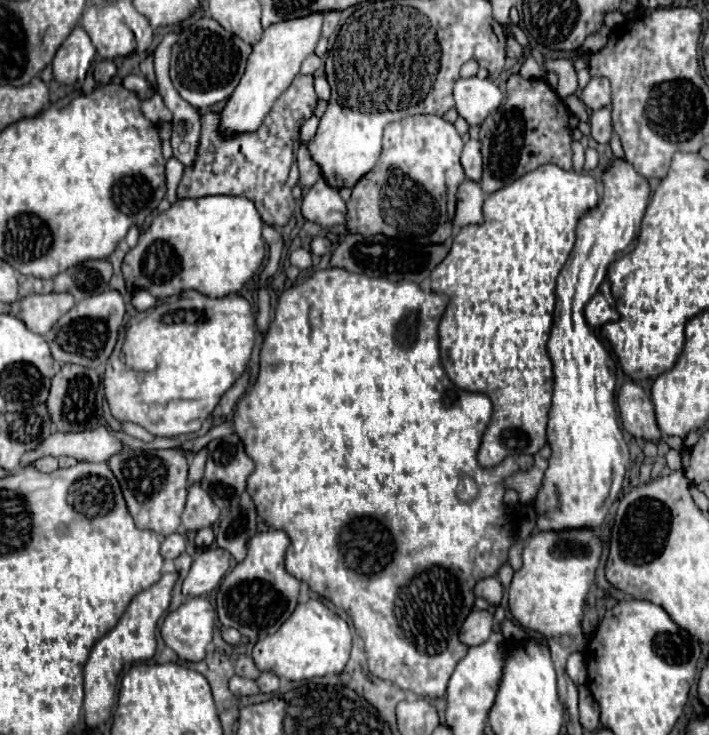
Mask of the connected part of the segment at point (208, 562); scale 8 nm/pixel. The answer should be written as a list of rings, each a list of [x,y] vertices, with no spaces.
[[[215,547],[205,549],[191,565],[189,575],[183,581],[183,595],[185,597],[199,597],[211,593],[223,579],[229,569],[231,555],[227,551]]]

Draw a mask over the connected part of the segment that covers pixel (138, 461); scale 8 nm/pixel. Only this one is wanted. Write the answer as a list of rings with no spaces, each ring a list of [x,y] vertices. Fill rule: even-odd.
[[[123,449],[121,453],[115,453],[107,461],[109,469],[117,477],[123,497],[127,501],[127,509],[139,529],[149,529],[159,535],[171,535],[181,525],[181,513],[185,507],[187,497],[187,459],[177,449]]]

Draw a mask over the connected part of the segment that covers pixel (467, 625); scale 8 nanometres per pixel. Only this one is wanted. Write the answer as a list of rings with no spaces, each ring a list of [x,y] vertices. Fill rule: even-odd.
[[[473,609],[459,631],[459,641],[465,643],[467,647],[481,645],[489,639],[489,635],[493,631],[491,627],[493,627],[493,615],[489,611]]]

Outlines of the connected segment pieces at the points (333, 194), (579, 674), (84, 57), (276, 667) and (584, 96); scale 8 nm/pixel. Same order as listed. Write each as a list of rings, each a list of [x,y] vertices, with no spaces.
[[[323,177],[303,197],[301,213],[307,221],[321,225],[325,231],[335,225],[347,223],[345,201],[339,197],[337,189],[327,187]]]
[[[579,652],[573,653],[568,658],[568,666],[566,665],[566,673],[573,679],[576,686],[583,685],[587,681],[587,667],[585,667],[585,657]]]
[[[75,27],[59,47],[53,59],[53,75],[59,83],[75,83],[85,79],[96,54],[89,35]]]
[[[309,599],[307,603],[297,605],[277,633],[257,641],[253,647],[253,661],[259,671],[269,671],[289,681],[303,681],[341,673],[347,665],[349,651],[351,631],[347,623],[319,599]]]
[[[591,77],[587,87],[581,93],[581,101],[591,109],[597,111],[599,107],[607,107],[611,103],[611,91],[609,81],[603,77]]]

